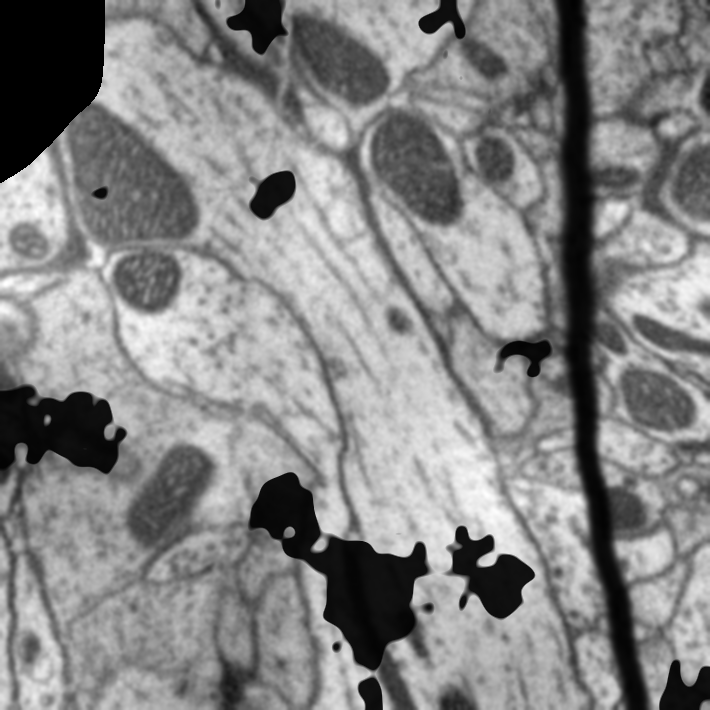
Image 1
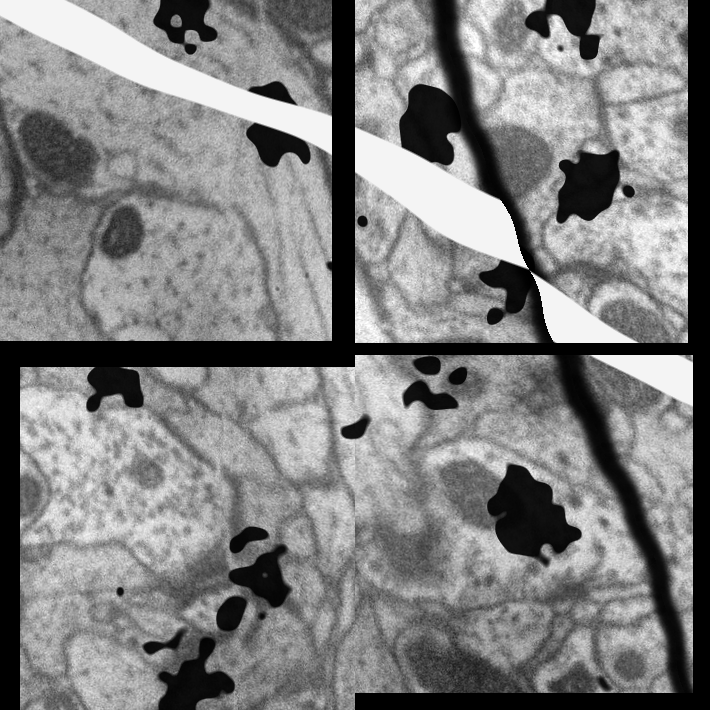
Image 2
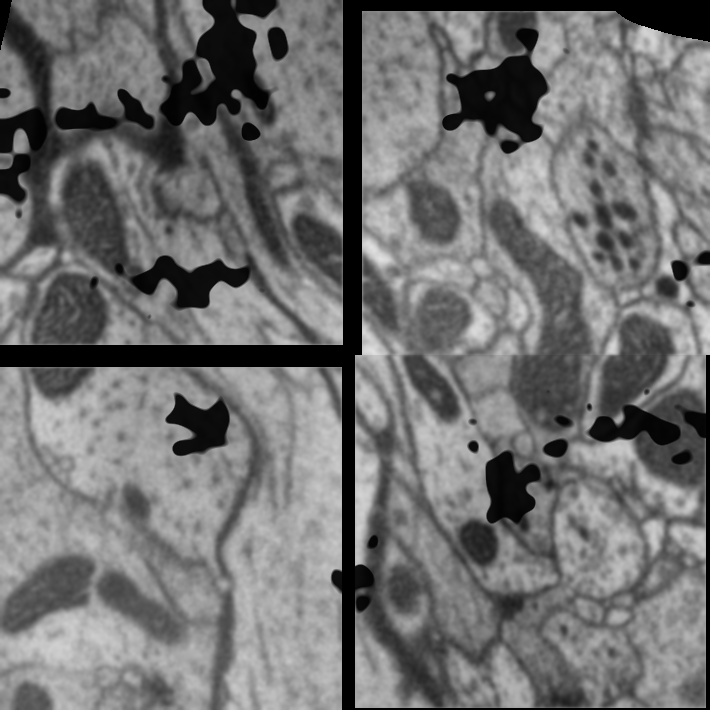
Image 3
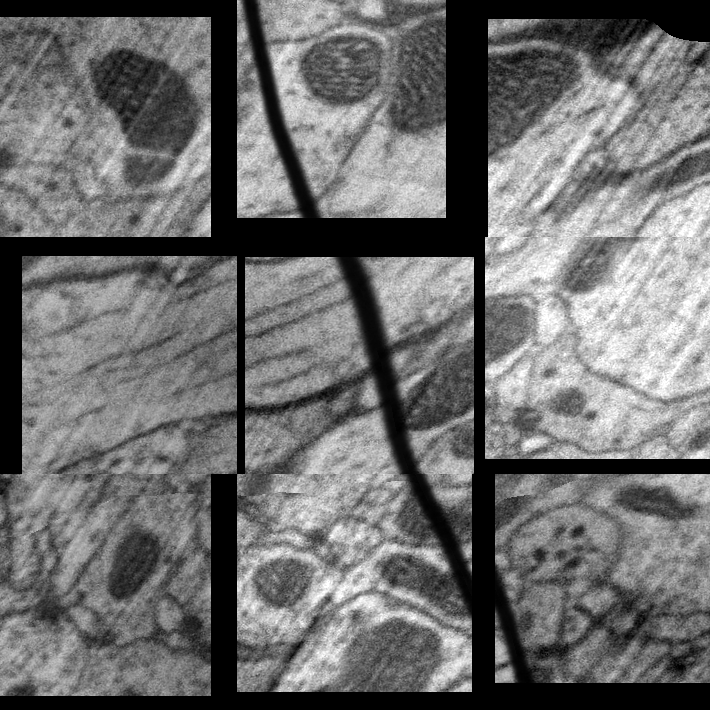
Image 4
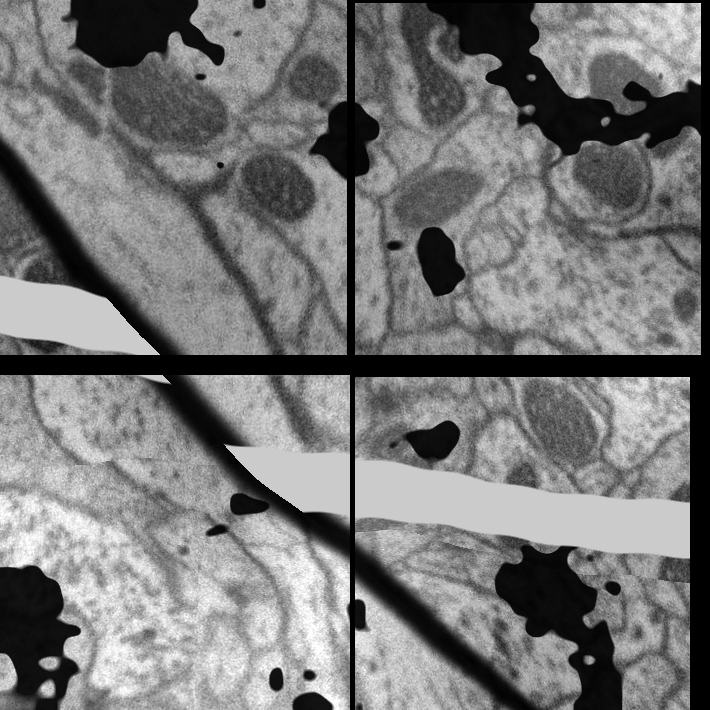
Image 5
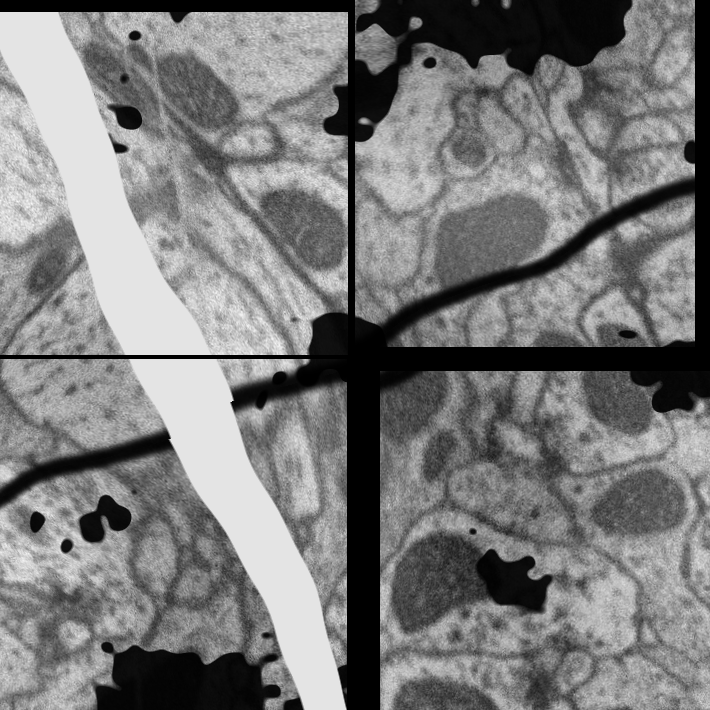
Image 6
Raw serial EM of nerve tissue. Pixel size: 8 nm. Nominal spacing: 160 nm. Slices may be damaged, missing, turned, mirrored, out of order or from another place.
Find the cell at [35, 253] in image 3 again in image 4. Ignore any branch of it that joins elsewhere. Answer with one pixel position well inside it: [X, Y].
[371, 5]

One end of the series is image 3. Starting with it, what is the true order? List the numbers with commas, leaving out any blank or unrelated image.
3, 4, 1, 5, 2, 6

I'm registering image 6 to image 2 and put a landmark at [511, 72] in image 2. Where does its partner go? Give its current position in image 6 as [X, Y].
[530, 135]

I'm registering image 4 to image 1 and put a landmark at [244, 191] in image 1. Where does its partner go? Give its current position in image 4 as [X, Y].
[440, 165]

